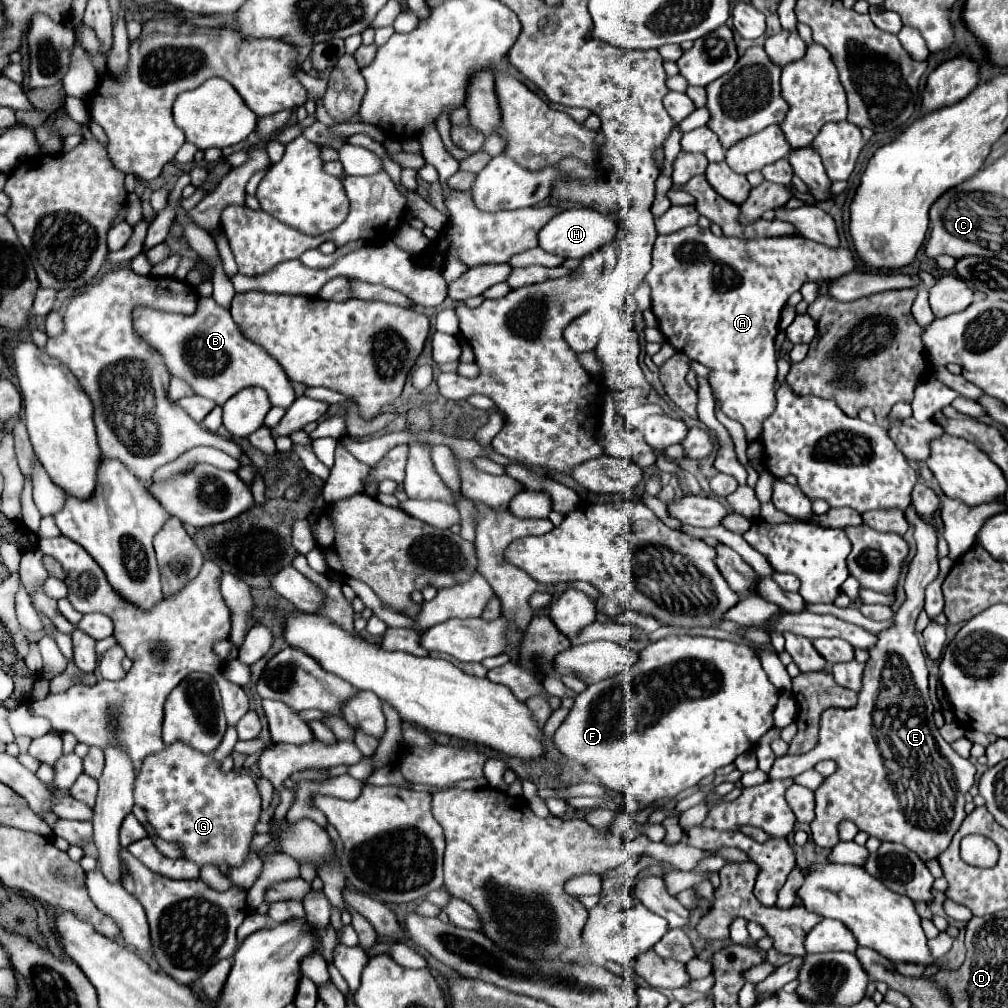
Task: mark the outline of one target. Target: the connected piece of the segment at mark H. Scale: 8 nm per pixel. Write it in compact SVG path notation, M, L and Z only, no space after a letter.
M565 209L563 213L555 215L541 231L539 231L539 247L545 249L547 253L559 255L559 257L573 257L573 259L583 259L585 255L591 255L593 251L601 249L605 243L613 243L625 233L625 229L619 223L617 211L613 215L601 215L599 211L593 209Z

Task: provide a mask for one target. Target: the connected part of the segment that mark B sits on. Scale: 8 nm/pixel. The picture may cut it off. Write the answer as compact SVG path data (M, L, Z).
M199 297L197 311L193 315L161 313L149 307L137 307L133 311L133 325L137 335L157 349L173 377L185 379L197 395L223 405L233 393L243 387L263 387L273 407L289 409L297 399L287 373L281 365L265 353L265 349L247 341L239 327L233 323L231 313L215 303L213 297Z

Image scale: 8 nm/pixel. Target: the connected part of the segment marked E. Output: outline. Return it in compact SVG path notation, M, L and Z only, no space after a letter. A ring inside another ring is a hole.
M913 505L905 509L905 517L915 527L913 537L917 541L917 553L905 579L907 601L897 611L895 627L879 633L877 645L869 649L857 707L831 707L823 711L817 747L803 755L779 757L769 771L769 779L791 779L813 769L821 759L833 759L837 771L815 791L817 815L811 823L813 841L817 845L837 845L837 825L839 821L849 819L871 837L907 845L925 861L931 857L935 859L949 847L951 837L965 819L965 793L975 781L975 767L969 759L963 759L951 749L933 723L925 657L915 635L915 621L925 601L923 591L939 573L937 525L923 515L917 515ZM901 765L907 765L911 771L909 783L903 779L907 775L901 773Z

